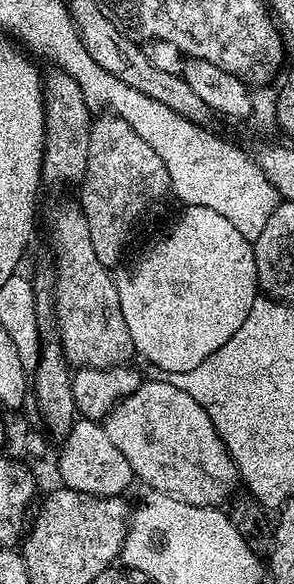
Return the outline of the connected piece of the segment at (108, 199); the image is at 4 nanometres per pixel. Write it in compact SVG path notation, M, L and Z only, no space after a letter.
M105 114L97 119L91 124L87 174L79 185L79 203L91 230L95 255L105 268L113 270L122 263L121 251L128 246L137 223L144 216L151 215L157 203L165 195L170 195L171 189L163 158L159 158L159 154L155 154L155 150L151 150L151 146L147 146L147 142L143 142L143 138L139 138L139 134L123 122L123 118Z

